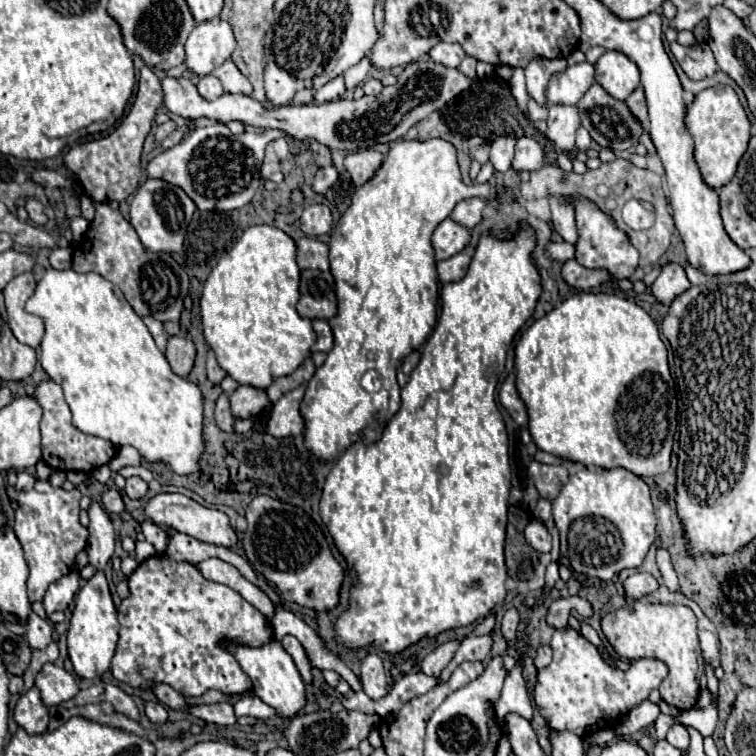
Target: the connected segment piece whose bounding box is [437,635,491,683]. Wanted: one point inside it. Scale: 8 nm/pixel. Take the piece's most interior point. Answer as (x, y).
(473, 648)

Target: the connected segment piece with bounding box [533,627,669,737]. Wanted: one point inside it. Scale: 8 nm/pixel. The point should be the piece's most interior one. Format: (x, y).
(579, 692)

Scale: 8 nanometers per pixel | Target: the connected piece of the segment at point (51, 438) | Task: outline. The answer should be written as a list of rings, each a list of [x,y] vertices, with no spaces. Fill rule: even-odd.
[[[43,379],[41,383],[37,383],[33,399],[43,407],[43,419],[41,419],[41,453],[43,453],[43,461],[51,469],[91,473],[97,467],[107,465],[115,457],[117,449],[115,449],[115,445],[111,441],[105,441],[105,439],[93,437],[93,435],[85,435],[77,427],[73,427],[69,405],[65,403],[63,391],[61,391],[61,387],[55,381]]]

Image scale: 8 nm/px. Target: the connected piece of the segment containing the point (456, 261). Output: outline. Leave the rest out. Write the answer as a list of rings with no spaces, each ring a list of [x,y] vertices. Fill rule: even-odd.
[[[457,253],[455,257],[451,259],[445,259],[445,261],[439,261],[437,263],[437,273],[439,273],[439,281],[441,283],[451,283],[451,281],[459,281],[461,277],[465,277],[467,273],[467,267],[469,267],[469,257],[467,253]]]

